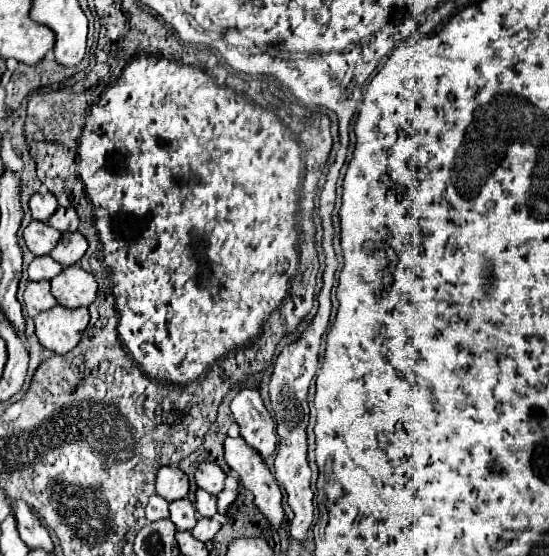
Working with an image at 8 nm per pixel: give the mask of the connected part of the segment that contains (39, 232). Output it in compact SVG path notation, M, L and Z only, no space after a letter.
M32 221L24 229L24 241L34 255L48 255L52 247L56 247L60 235L62 235L60 231L48 227L48 223L44 221Z

